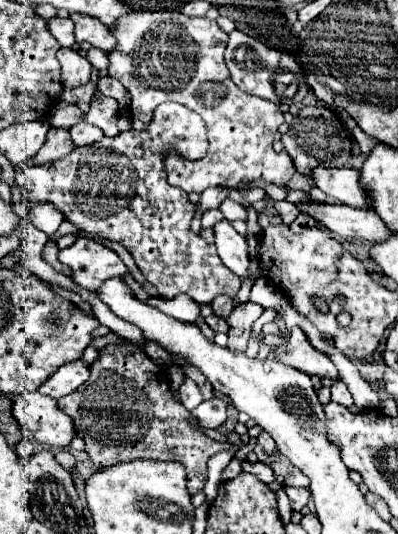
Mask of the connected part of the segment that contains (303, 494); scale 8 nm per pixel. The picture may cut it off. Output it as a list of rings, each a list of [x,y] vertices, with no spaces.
[[[284,488],[284,490],[290,498],[292,510],[302,510],[310,500],[310,490],[308,488]]]

